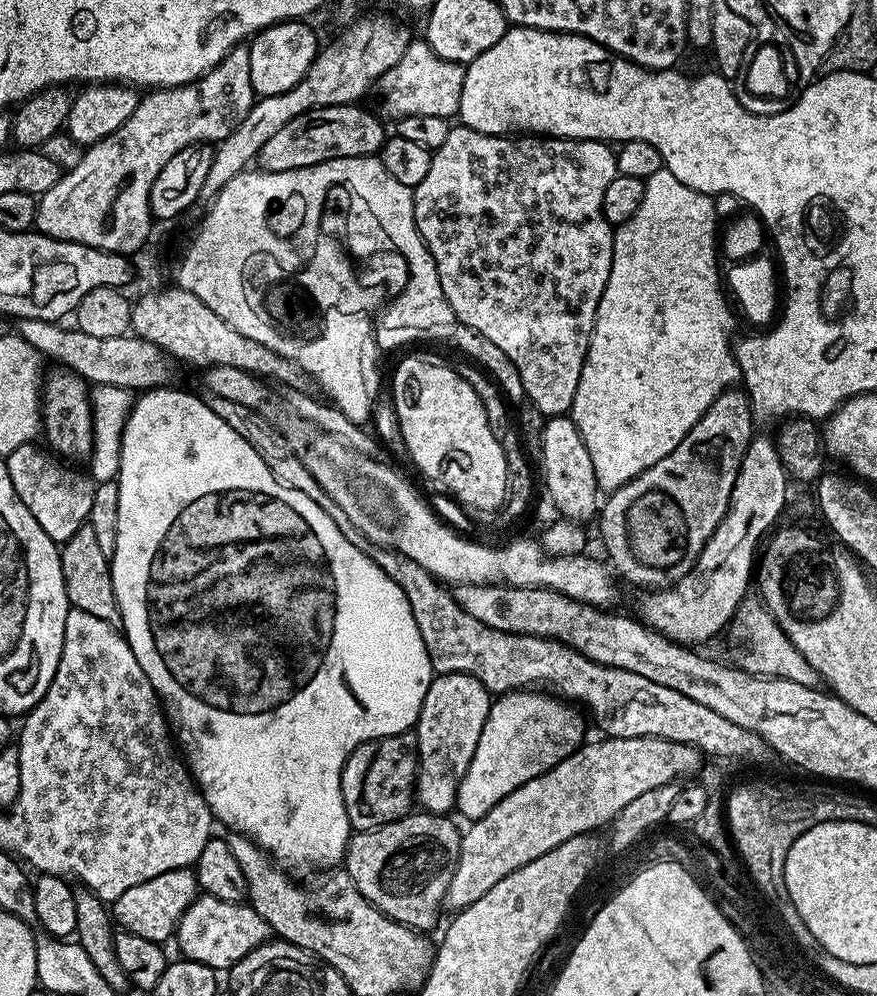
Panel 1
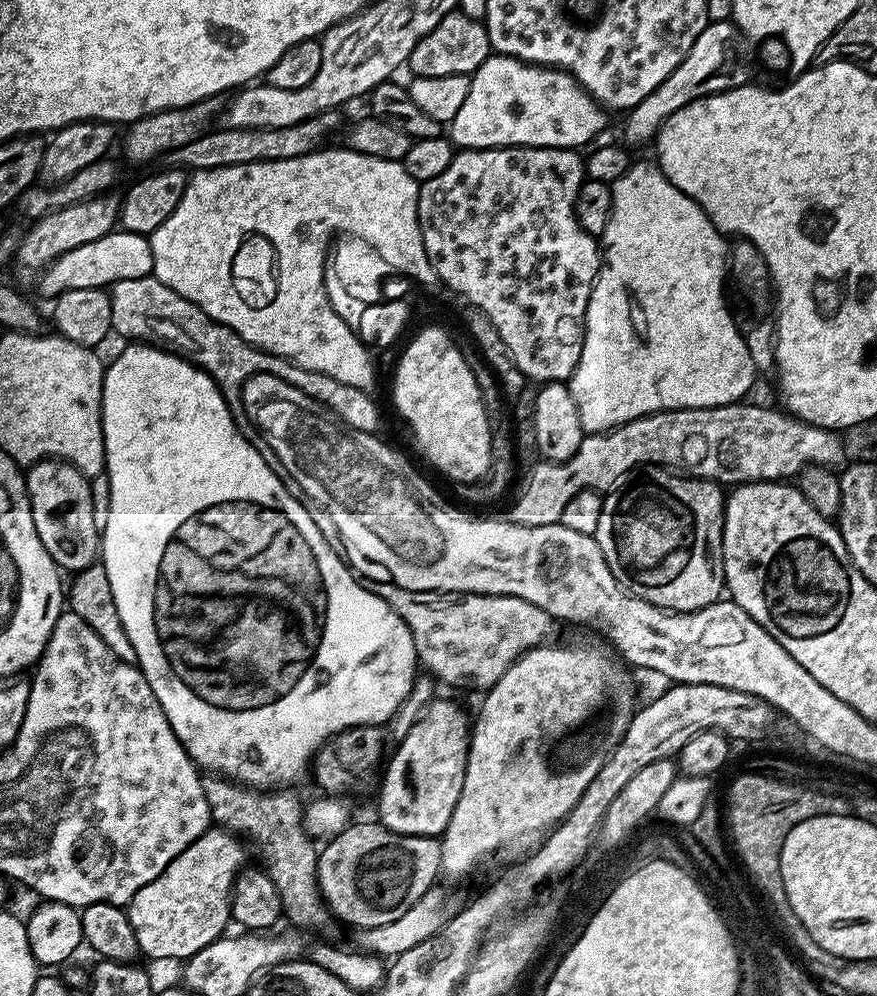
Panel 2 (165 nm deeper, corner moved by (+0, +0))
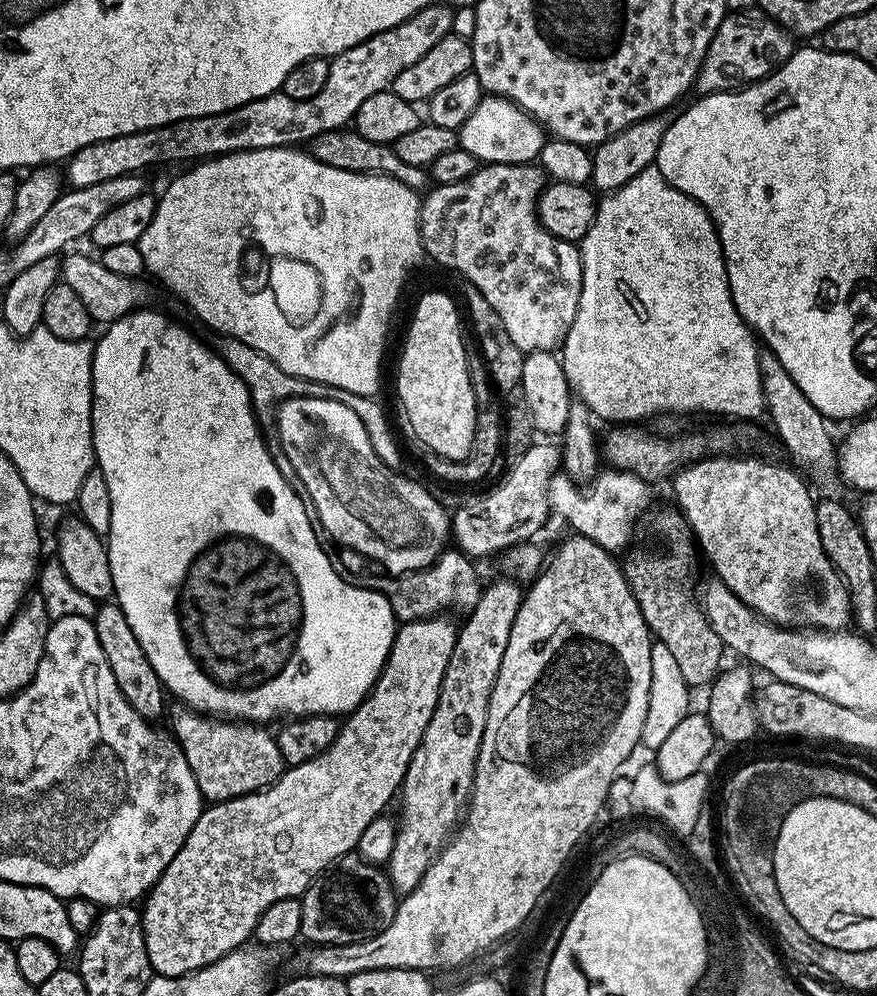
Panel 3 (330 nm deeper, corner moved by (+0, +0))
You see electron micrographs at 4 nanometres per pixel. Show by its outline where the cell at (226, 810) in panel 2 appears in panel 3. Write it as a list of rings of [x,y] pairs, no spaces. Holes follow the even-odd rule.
[[[179,702],[171,705],[171,735],[190,762],[190,774],[198,782],[205,801],[219,802],[245,796],[258,788],[268,788],[286,767],[276,745],[276,737],[256,722],[237,722],[231,718],[209,718],[205,713]]]

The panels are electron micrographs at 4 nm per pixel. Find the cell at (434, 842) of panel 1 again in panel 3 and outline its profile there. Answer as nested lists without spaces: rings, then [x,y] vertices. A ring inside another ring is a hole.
[[[349,854],[324,869],[299,901],[302,906],[300,936],[308,939],[309,945],[319,946],[358,942],[386,930],[396,913],[398,896],[377,865],[363,863],[359,855]]]

